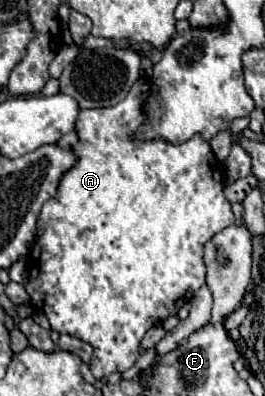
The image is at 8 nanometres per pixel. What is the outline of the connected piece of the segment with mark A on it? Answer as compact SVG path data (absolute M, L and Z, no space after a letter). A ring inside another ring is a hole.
M141 77L129 91L129 95L113 107L99 107L99 109L85 109L79 113L77 123L75 123L75 133L77 133L77 143L71 147L73 153L77 155L75 165L61 177L59 187L55 197L51 197L39 215L37 221L37 237L33 241L33 247L29 251L29 283L27 283L27 293L31 295L31 303L43 311L51 323L51 329L59 333L73 335L81 341L87 341L93 347L93 359L91 359L91 373L97 379L109 377L113 373L123 373L127 371L139 357L139 343L145 335L147 329L153 325L165 321L171 315L177 315L177 311L191 299L191 295L205 283L205 265L201 257L203 243L217 233L217 229L225 229L225 225L233 225L235 215L231 211L229 201L223 195L223 165L215 159L209 141L205 141L201 135L195 135L187 139L181 145L167 143L163 139L139 139L137 129L147 121L145 115L145 101L151 93L151 79Z

